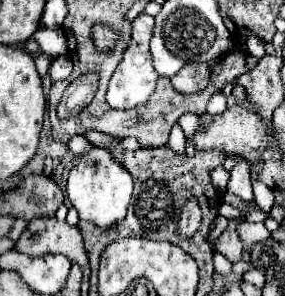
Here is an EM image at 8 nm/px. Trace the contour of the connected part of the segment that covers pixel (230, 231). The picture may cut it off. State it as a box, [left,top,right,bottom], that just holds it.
[216,219,243,263]

